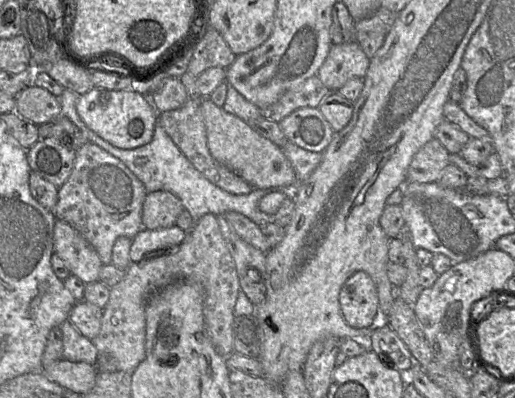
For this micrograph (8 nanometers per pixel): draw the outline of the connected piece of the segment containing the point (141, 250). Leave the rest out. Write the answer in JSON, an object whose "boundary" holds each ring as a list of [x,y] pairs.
{"boundary":[[[177,225],[155,230],[142,229],[132,239],[131,262],[138,263],[148,257],[172,251],[185,240],[186,235],[186,231]]]}

